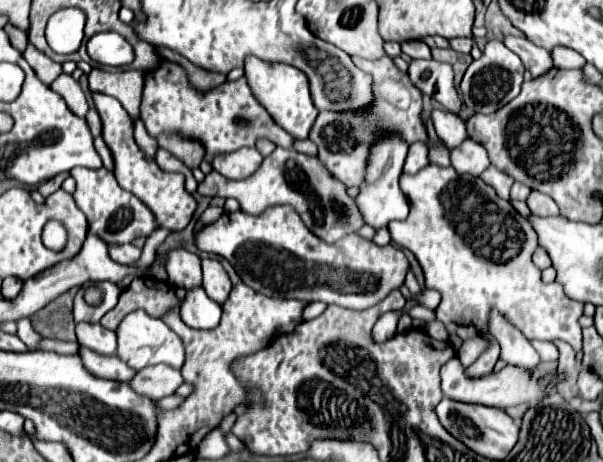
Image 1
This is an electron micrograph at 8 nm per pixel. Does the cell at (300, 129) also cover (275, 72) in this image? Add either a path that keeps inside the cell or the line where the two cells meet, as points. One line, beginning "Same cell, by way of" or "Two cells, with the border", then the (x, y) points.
Same cell, by way of (296, 130), (286, 121)

